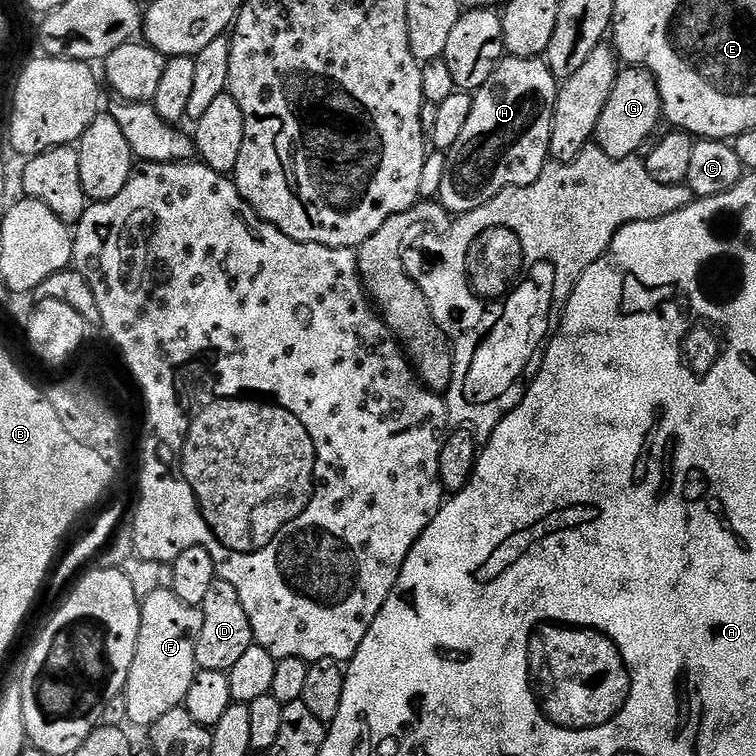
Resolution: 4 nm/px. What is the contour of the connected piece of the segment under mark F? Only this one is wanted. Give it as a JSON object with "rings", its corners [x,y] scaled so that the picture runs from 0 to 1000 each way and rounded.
{"rings":[[[217,775],[208,783],[189,790],[185,802],[185,832],[177,876],[172,881],[169,906],[163,923],[169,940],[168,956],[181,958],[190,966],[200,964],[214,944],[239,935],[261,892],[259,845],[267,833],[267,812],[263,804],[241,796],[228,784],[226,776]]]}

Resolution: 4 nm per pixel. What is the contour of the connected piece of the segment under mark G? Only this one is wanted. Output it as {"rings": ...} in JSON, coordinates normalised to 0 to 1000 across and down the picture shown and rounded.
{"rings":[[[821,89],[815,98],[812,119],[807,119],[807,130],[802,130],[796,156],[791,156],[787,194],[796,197],[803,206],[813,212],[841,206],[845,196],[864,184],[862,173],[872,164],[876,164],[876,139],[868,106],[853,90]]]}

